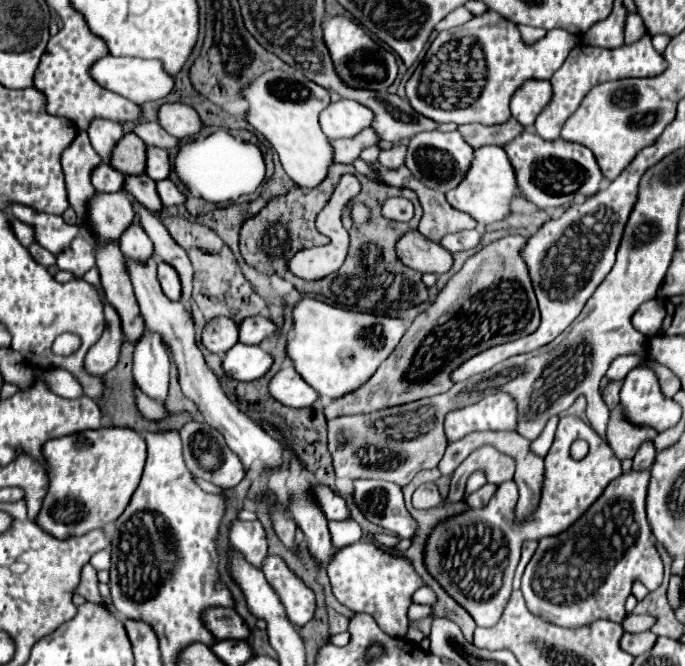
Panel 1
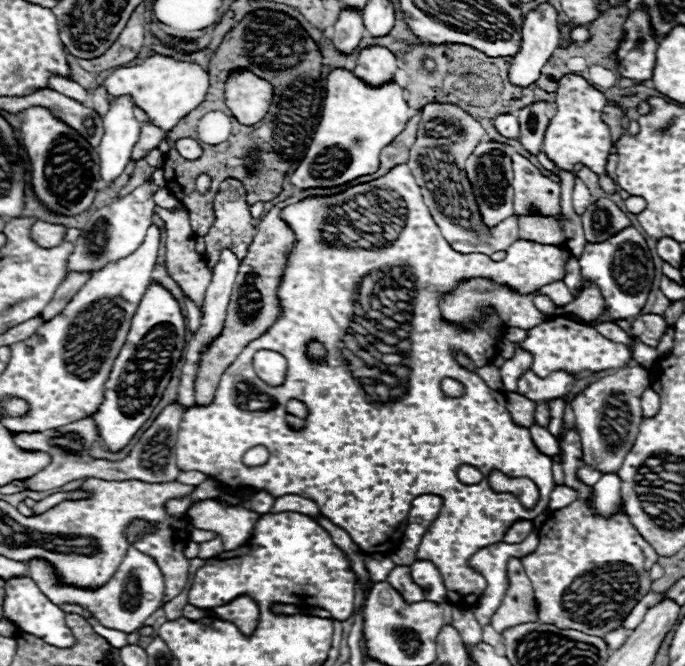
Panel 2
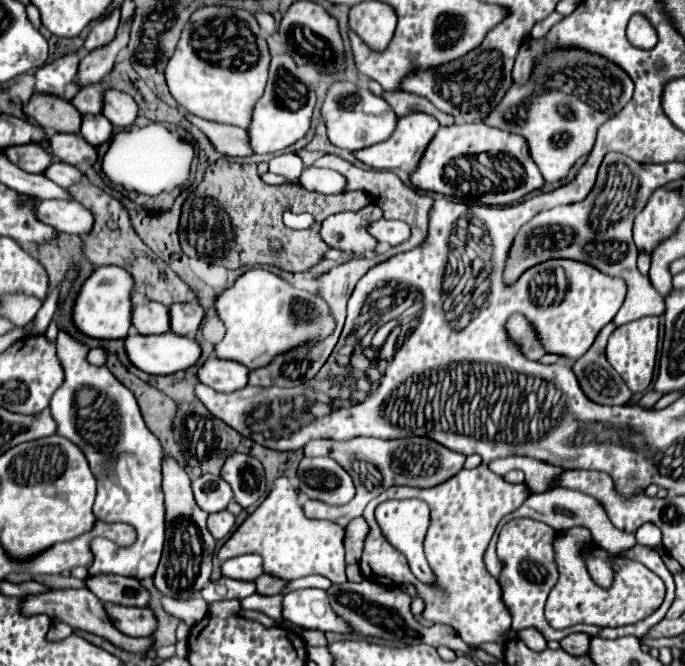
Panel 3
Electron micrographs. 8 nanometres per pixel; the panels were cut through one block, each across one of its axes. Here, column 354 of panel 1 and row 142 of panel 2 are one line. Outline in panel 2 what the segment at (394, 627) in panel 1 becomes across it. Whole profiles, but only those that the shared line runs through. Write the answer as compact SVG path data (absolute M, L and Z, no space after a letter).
M576 74L564 76L558 84L558 98L556 98L558 108L546 128L542 150L558 168L562 168L566 172L572 172L574 164L582 162L584 166L588 166L592 172L596 172L600 176L602 188L606 192L616 192L614 182L604 176L604 168L606 168L610 148L612 148L612 136L608 130L608 124L604 124L604 120L602 120L602 110L606 104L608 102L606 102L604 94L600 90L596 90L588 80L584 80Z

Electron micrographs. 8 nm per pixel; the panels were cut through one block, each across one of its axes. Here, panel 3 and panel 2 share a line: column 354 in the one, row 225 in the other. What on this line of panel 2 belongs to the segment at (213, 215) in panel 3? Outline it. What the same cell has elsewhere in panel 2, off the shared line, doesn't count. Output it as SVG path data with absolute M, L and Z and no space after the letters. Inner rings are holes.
M272 10L248 12L244 16L244 20L238 22L222 38L222 44L210 58L208 74L210 74L208 96L196 110L192 110L192 114L186 114L178 122L178 126L170 132L172 148L168 150L168 156L164 162L166 186L188 208L192 230L198 236L204 236L208 232L208 228L212 226L212 202L214 202L214 194L222 180L226 180L226 178L240 180L246 186L250 206L258 200L268 202L282 192L282 182L284 182L286 172L292 166L302 162L302 158L312 142L316 126L320 122L322 102L324 102L324 94L326 94L326 88L322 82L320 48L308 36L308 32L300 26L300 22L284 12L272 12ZM232 70L248 70L248 72L268 80L274 86L274 98L272 98L272 106L268 108L268 114L252 126L244 126L234 120L232 134L224 144L218 144L218 146L202 144L204 154L198 160L182 158L176 150L176 140L178 138L196 140L196 122L206 112L224 110L224 104L222 104L224 82ZM202 172L212 178L212 190L206 196L200 196L194 186L196 178Z

